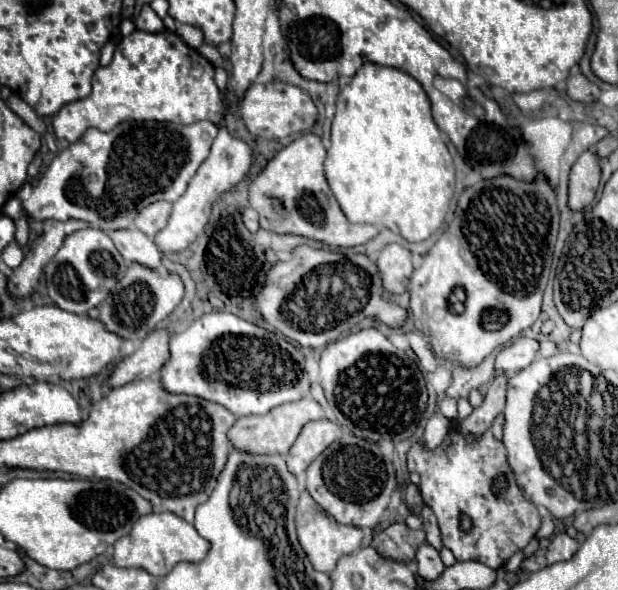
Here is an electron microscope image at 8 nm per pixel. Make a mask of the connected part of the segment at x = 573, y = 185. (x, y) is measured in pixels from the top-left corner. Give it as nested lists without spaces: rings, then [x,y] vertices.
[[[584,151],[570,173],[570,209],[584,209],[594,201],[600,185],[600,159],[594,151]]]

